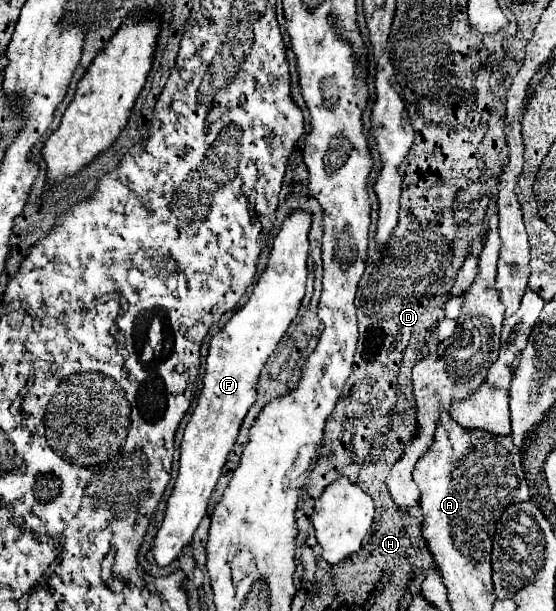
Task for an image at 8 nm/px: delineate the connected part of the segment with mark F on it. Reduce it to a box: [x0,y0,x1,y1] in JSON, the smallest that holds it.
[146,210,312,568]

